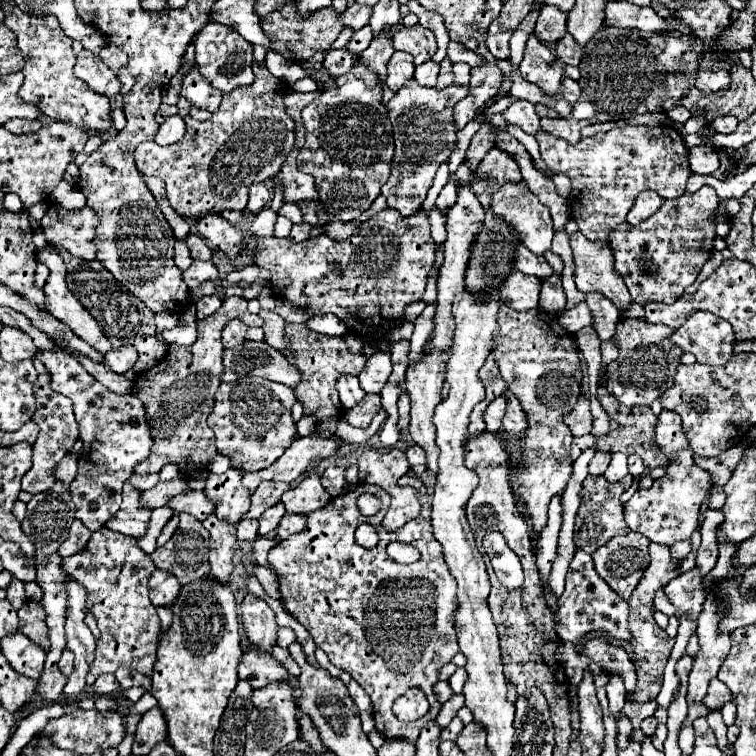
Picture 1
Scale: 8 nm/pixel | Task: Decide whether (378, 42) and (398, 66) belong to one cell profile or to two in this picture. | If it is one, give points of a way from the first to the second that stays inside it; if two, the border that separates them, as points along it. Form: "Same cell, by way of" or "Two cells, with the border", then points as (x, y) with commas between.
Two cells, with the border (396, 50), (389, 63), (387, 63), (386, 80), (389, 89), (396, 92)

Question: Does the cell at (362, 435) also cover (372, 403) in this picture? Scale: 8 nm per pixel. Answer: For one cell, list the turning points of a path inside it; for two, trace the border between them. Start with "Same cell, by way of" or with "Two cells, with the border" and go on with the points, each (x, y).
Two cells, with the border (342, 418), (345, 421), (347, 421), (349, 425), (353, 425), (353, 427), (367, 428), (372, 423), (373, 417), (375, 417), (375, 415), (382, 408)

